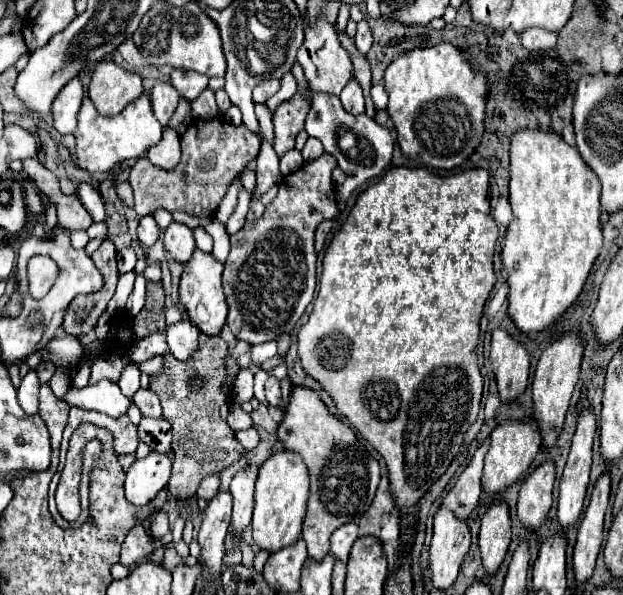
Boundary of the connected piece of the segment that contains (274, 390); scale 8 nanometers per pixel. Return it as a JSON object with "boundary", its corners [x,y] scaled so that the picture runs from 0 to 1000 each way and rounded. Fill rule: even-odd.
{"boundary":[[[432,634],[429,644],[425,644],[425,667],[435,681],[448,684],[451,681],[451,640],[445,634]]]}

